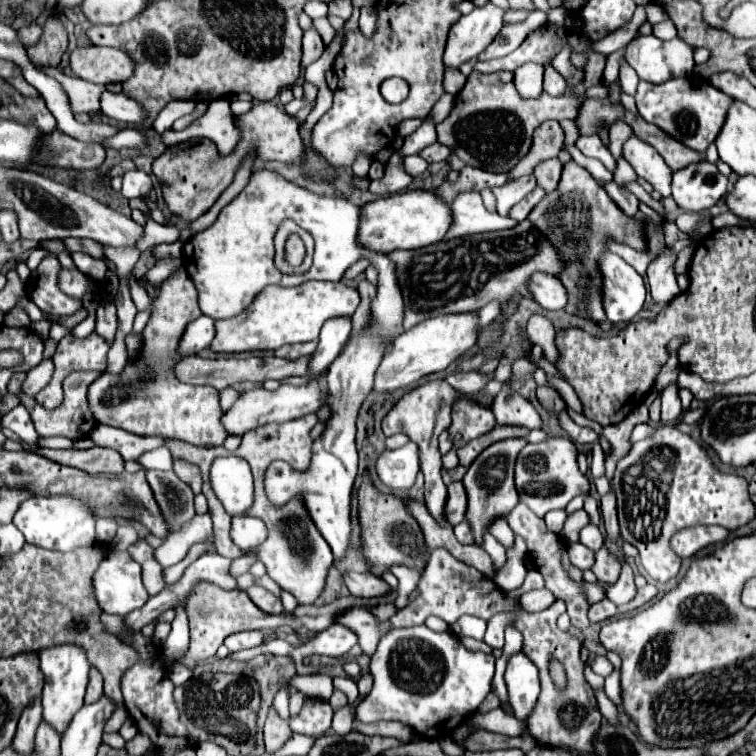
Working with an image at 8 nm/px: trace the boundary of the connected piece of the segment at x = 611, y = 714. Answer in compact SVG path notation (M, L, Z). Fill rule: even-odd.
M595 690L595 698L597 698L597 706L603 714L603 718L611 724L619 724L619 710L617 706L607 698L607 694L603 690Z

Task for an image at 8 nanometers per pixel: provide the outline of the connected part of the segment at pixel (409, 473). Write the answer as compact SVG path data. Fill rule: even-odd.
M409 442L397 450L385 450L377 462L375 470L385 486L391 490L409 490L419 472L419 448Z

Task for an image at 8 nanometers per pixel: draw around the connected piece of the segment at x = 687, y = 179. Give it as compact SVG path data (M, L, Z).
M703 160L673 172L673 200L685 212L703 212L727 194L727 178L715 164Z

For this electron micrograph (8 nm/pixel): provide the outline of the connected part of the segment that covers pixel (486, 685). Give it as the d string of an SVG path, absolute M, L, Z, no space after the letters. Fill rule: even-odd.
M415 626L407 630L391 630L381 636L377 652L371 656L371 674L373 688L369 696L357 706L357 718L361 722L379 722L379 720L399 720L409 724L419 737L441 738L450 736L469 712L477 712L479 704L491 692L491 680L495 672L495 656L483 652L469 652L457 636L451 632L437 634L427 626Z

